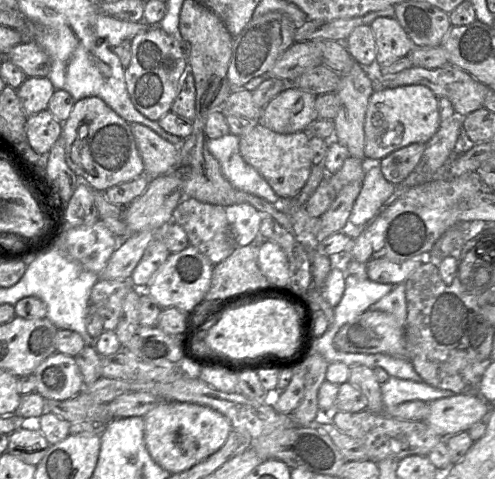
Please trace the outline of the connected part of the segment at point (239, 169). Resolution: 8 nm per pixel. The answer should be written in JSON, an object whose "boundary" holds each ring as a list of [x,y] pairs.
{"boundary":[[[228,133],[217,139],[208,139],[207,148],[220,164],[224,177],[237,189],[265,199],[275,206],[284,201],[274,192],[264,177],[241,156],[239,151],[240,136]]]}

